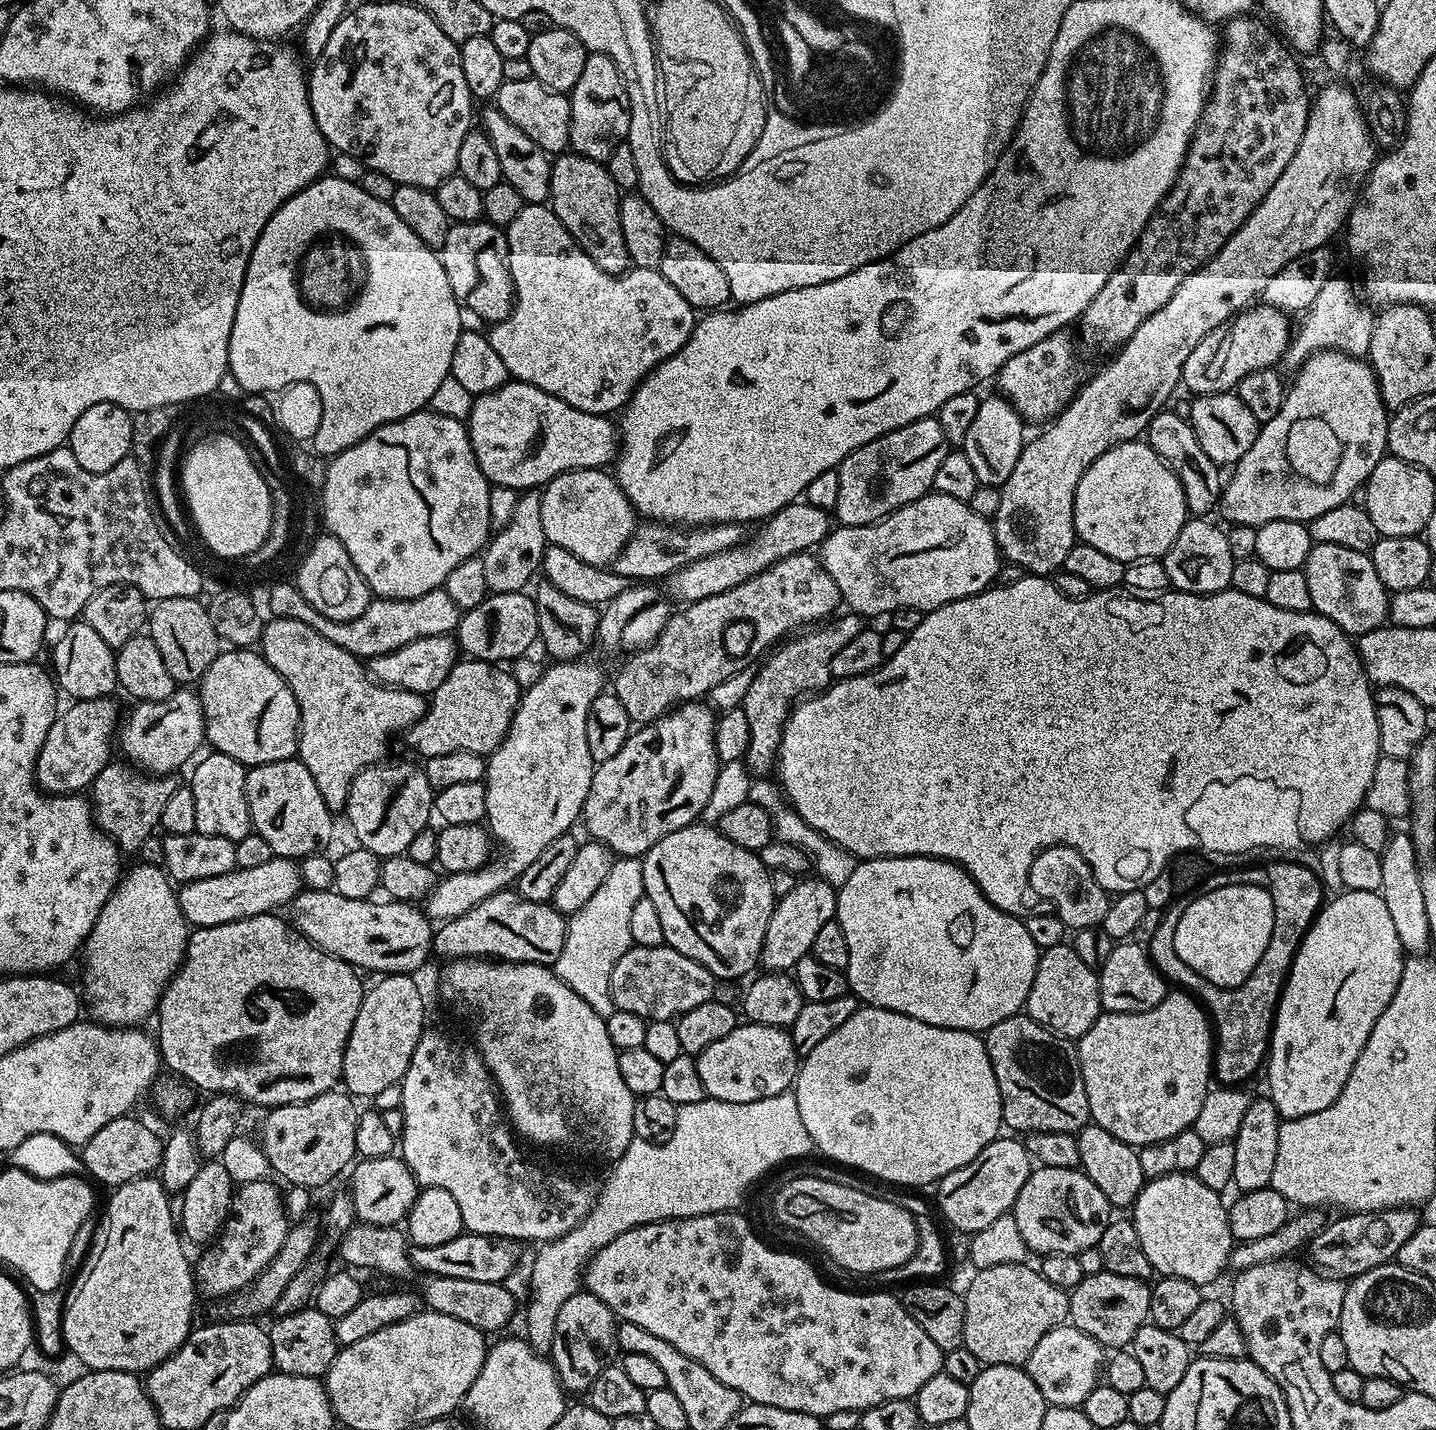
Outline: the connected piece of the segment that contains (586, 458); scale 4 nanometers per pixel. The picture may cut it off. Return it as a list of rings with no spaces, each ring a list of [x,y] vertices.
[[[519,382],[475,397],[466,421],[474,458],[489,485],[536,490],[559,472],[611,465],[618,455],[618,428],[608,416],[574,410],[538,386]]]

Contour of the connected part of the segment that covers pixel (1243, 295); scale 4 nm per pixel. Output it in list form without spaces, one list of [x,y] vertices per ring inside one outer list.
[[[1328,84],[1317,96],[1315,93],[1314,103],[1308,113],[1306,134],[1294,158],[1290,158],[1290,166],[1282,170],[1282,178],[1270,186],[1266,198],[1249,214],[1242,227],[1227,240],[1212,260],[1180,283],[1162,310],[1150,314],[1150,318],[1146,318],[1146,322],[1134,330],[1132,337],[1119,345],[1115,353],[1117,356],[1089,384],[1087,381],[1077,391],[1064,411],[1045,427],[1049,428],[1041,436],[1033,440],[1031,437],[1025,443],[1010,478],[1000,488],[998,514],[994,517],[996,544],[1007,563],[1009,560],[1012,564],[1021,564],[1025,573],[1038,576],[1048,576],[1063,569],[1066,554],[1070,554],[1078,542],[1074,526],[1074,494],[1082,474],[1086,474],[1086,470],[1099,456],[1106,454],[1106,450],[1147,433],[1152,415],[1167,405],[1164,403],[1171,398],[1176,384],[1178,388],[1181,383],[1184,363],[1186,358],[1190,358],[1190,350],[1194,350],[1194,346],[1198,346],[1206,334],[1227,324],[1233,316],[1249,307],[1267,288],[1270,278],[1274,278],[1274,274],[1286,266],[1286,262],[1294,262],[1294,258],[1310,250],[1325,247],[1329,243],[1328,239],[1339,228],[1341,231],[1345,227],[1348,214],[1377,159],[1378,152],[1375,150],[1365,109],[1346,85]]]

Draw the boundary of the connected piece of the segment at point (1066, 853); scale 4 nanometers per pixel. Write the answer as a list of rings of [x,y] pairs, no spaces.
[[[1056,844],[1045,852],[1039,852],[1028,875],[1031,891],[1041,894],[1046,888],[1046,878],[1050,882],[1060,882],[1054,911],[1058,918],[1062,918],[1065,929],[1095,928],[1103,925],[1110,894],[1098,882],[1098,878],[1094,878],[1092,867],[1086,862],[1086,858],[1082,858],[1078,849],[1070,848],[1066,844]]]

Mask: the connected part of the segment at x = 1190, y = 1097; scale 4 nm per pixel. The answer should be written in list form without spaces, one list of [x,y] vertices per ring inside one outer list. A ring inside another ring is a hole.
[[[1183,990],[1169,991],[1168,995],[1162,998],[1162,1002],[1158,1002],[1158,1006],[1145,1012],[1104,1012],[1094,1022],[1094,1026],[1090,1026],[1090,1030],[1086,1030],[1086,1034],[1080,1037],[1078,1051],[1082,1082],[1086,1086],[1086,1102],[1090,1106],[1091,1123],[1102,1126],[1102,1130],[1107,1130],[1108,1133],[1114,1134],[1114,1138],[1131,1144],[1137,1150],[1154,1142],[1166,1142],[1166,1138],[1174,1138],[1174,1134],[1189,1131],[1196,1123],[1198,1113],[1202,1110],[1202,1102],[1206,1102],[1206,1094],[1214,1080],[1214,1029],[1210,1023],[1209,1013],[1195,996]]]

